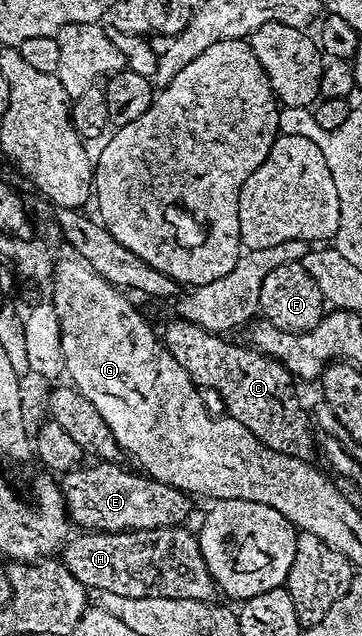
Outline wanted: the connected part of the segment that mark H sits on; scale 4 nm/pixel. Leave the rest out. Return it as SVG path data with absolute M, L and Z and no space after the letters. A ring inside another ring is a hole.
M187 526L159 527L145 531L84 531L76 533L68 544L62 547L62 562L70 569L70 573L86 589L100 591L104 595L117 595L127 599L163 599L211 600L216 593L212 575L208 571L199 538L190 532Z

